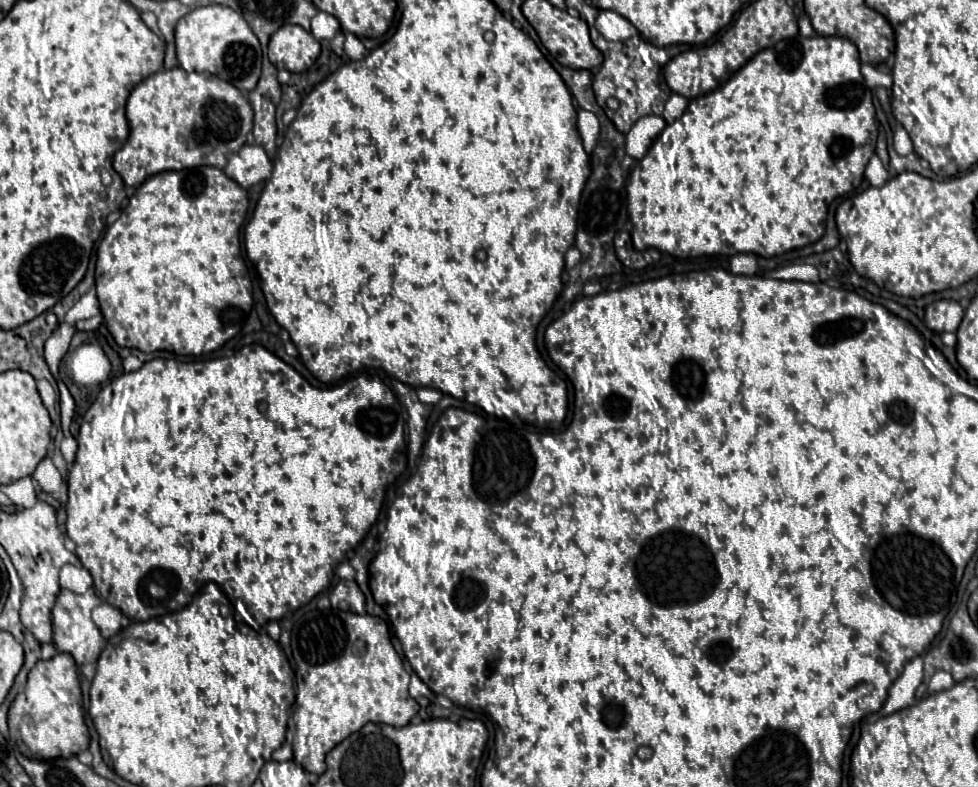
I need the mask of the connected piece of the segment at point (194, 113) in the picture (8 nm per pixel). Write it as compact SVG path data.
M182 67L162 69L134 87L126 105L130 137L114 155L114 169L128 187L138 187L152 173L202 165L224 169L230 153L238 153L252 131L254 111L248 99L228 81L210 73L186 73Z

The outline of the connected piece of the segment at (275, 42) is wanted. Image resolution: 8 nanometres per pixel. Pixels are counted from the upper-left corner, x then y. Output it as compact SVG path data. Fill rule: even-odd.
M282 25L268 43L268 59L290 73L306 71L318 57L320 43L300 25Z

